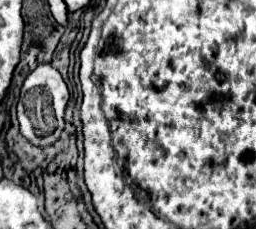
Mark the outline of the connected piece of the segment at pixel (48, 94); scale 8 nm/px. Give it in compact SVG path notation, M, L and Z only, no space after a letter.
M38 64L24 80L20 98L18 98L18 122L22 136L36 144L36 146L48 146L56 142L64 130L64 110L70 100L68 88L60 76L60 72L50 64Z

